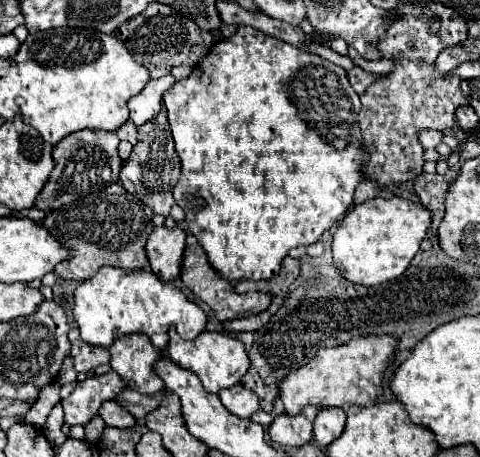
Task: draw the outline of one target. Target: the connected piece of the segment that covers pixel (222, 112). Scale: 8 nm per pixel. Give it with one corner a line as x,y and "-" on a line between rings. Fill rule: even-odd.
240,25
238,31
230,39
220,39
216,45
210,47
208,55
194,67
192,75
188,79
176,81
170,91
166,91
164,97
166,109
168,109
168,123
170,131
176,143
176,153
180,157
182,173
178,183
172,189
174,201
184,209
186,217
186,231
192,233
202,249
206,251
206,257
210,265
216,269
216,273
230,281
270,281
278,275
278,269
282,265
282,259
288,255
290,249
300,245
312,245
320,239
324,231
328,231
340,217
346,215
346,211
354,205
354,189
364,179
364,167
368,163
368,151
364,149
364,139
358,125
358,111
360,111
360,97
352,89
348,75
342,67
322,59
316,53
302,51
298,47
292,47
284,41
278,41
270,35
264,35
262,31

